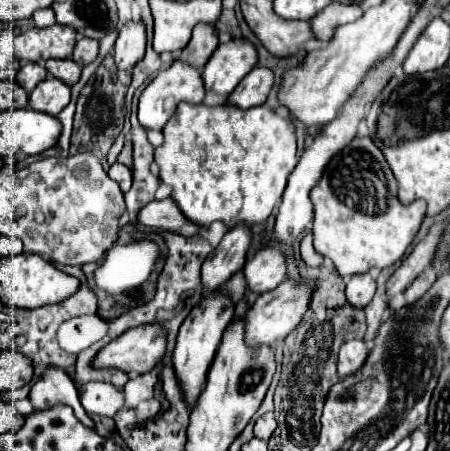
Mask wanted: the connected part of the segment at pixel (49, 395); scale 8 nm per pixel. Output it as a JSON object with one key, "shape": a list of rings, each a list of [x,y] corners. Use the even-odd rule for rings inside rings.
{"shape":[[[49,367],[43,373],[43,379],[33,385],[29,393],[29,401],[35,411],[43,411],[47,407],[57,407],[57,405],[69,405],[75,411],[75,417],[85,427],[95,429],[95,423],[89,419],[89,415],[81,407],[79,393],[73,379],[57,367]]]}

